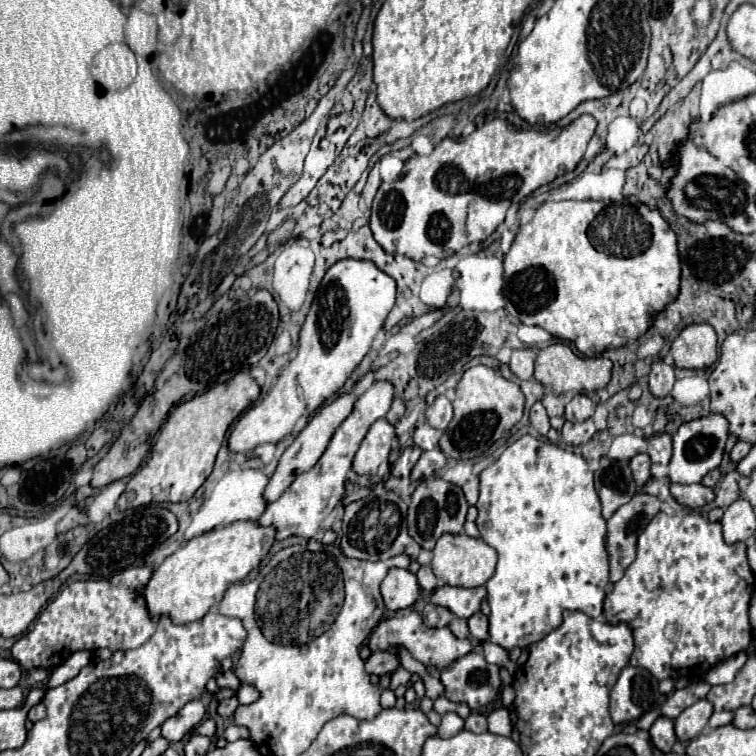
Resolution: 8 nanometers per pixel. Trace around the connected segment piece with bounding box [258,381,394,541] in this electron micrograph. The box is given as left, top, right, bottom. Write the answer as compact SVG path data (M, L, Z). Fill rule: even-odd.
M376 381L376 383L372 383L372 387L356 399L354 411L336 429L336 433L332 435L326 451L318 459L318 463L310 471L304 471L304 473L296 475L296 479L282 493L282 497L266 505L266 511L258 519L258 525L264 525L264 527L272 525L276 529L276 541L282 541L282 539L292 537L292 535L304 537L304 539L316 537L320 525L340 505L340 501L344 497L346 481L348 481L348 471L352 467L352 459L354 459L354 455L356 455L362 439L366 437L370 425L376 419L384 417L388 413L392 399L394 399L394 387L392 387L392 383L388 383L388 381Z

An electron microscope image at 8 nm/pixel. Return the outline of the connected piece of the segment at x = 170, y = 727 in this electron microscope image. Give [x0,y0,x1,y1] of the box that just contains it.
[162,699,206,741]

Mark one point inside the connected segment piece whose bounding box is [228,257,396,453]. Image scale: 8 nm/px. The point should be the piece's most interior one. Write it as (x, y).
(354, 298)

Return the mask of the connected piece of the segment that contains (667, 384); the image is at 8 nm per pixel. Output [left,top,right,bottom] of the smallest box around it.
[650,359,674,397]

